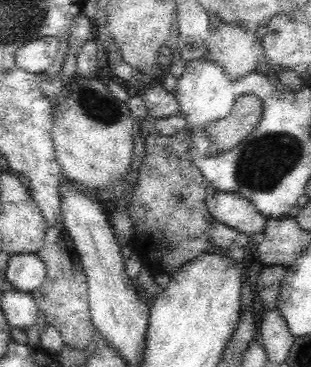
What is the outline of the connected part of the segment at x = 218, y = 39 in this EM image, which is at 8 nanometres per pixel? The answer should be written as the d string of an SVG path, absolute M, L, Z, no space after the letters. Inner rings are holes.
M221 21L216 28L211 26L206 51L212 62L224 68L230 80L244 77L256 70L260 63L267 63L265 49L256 32L235 23Z

